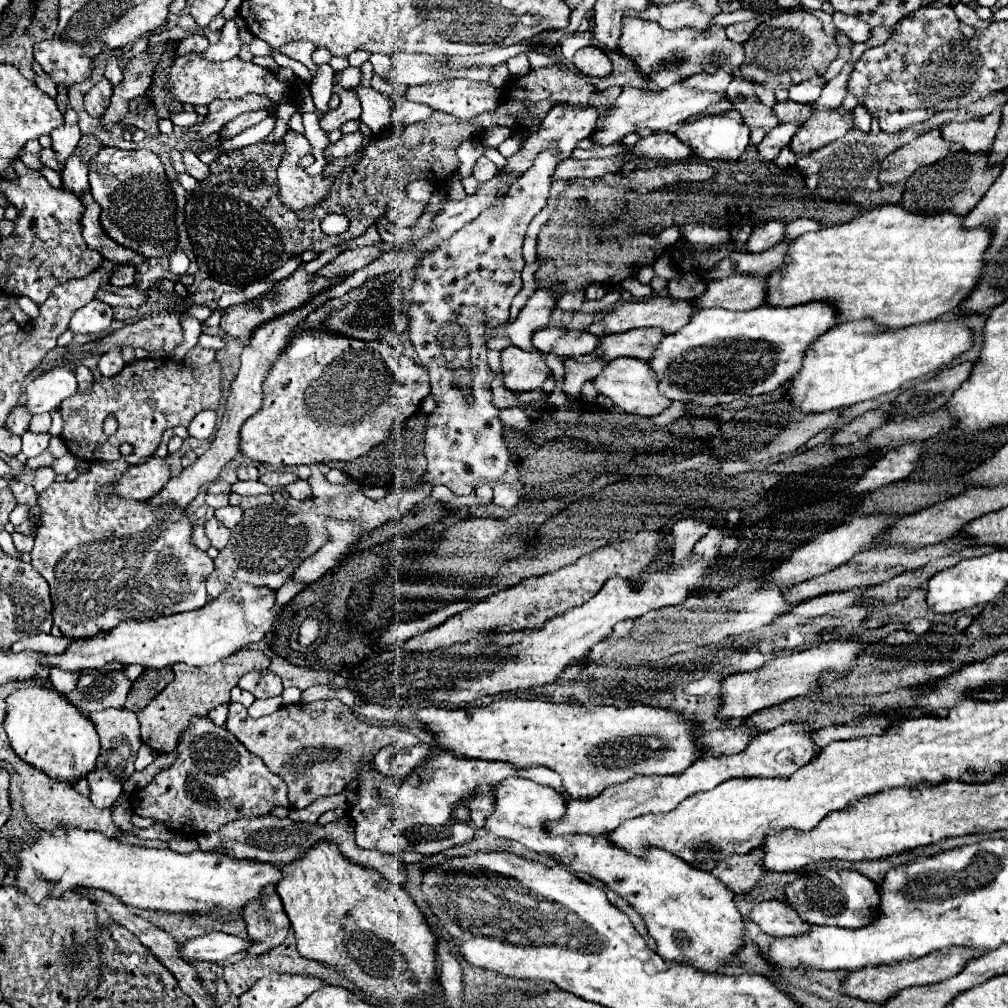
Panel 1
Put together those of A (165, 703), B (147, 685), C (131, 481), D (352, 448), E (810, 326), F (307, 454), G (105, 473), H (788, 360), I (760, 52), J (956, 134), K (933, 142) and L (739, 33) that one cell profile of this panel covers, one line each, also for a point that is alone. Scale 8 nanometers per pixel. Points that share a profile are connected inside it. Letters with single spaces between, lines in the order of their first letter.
A
B
C
D F
E H
G
I
J
K
L

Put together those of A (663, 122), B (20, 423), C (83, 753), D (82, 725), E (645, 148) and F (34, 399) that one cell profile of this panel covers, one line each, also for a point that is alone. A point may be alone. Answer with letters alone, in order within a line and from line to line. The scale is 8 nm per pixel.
A
B
C D
E
F

